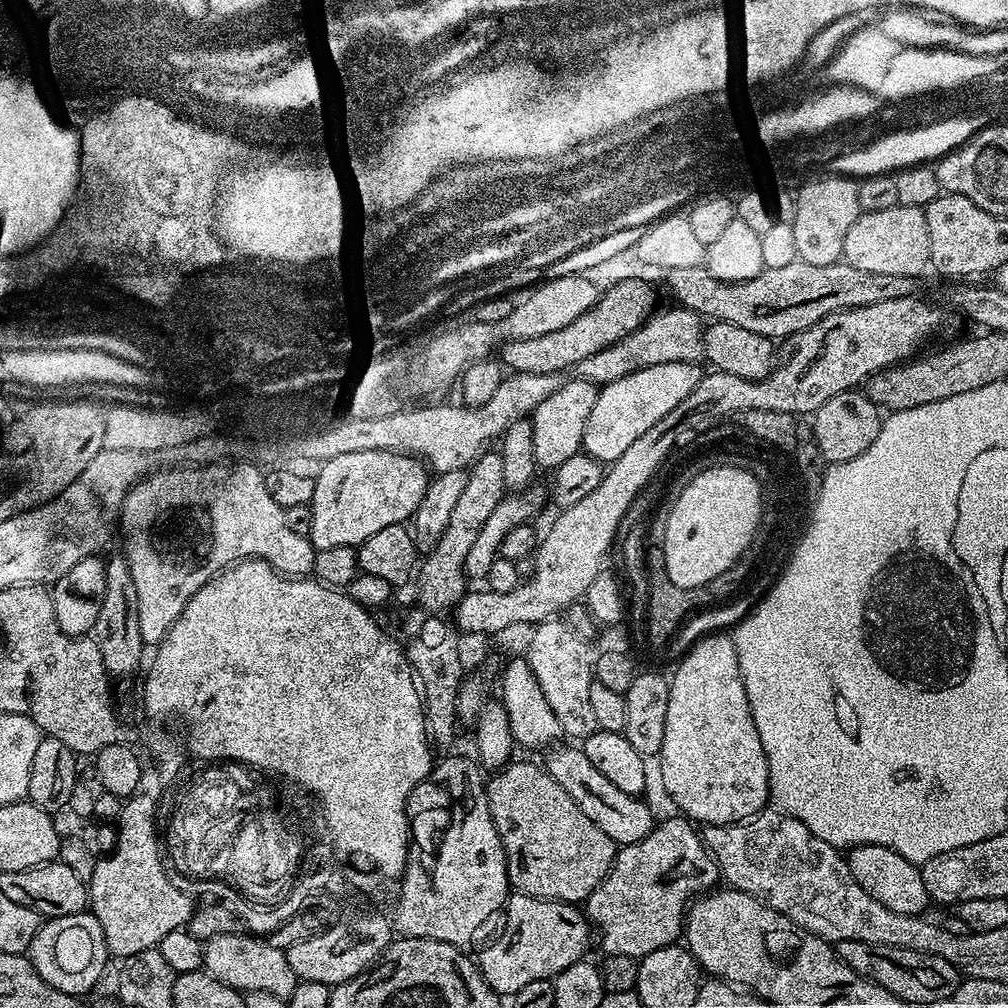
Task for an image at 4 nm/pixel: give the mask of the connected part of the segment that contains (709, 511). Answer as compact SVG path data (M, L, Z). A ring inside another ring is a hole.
M721 467L708 469L696 478L678 496L670 510L669 521L662 527L663 551L665 556L665 572L670 578L673 589L703 589L712 578L718 578L723 571L734 566L743 554L753 547L756 531L760 527L759 502L761 481L754 472L742 468Z

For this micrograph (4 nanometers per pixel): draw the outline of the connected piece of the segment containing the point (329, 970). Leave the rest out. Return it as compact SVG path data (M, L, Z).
M368 917L348 924L347 927L336 928L335 932L329 932L327 935L300 940L297 944L288 946L286 951L290 970L294 970L297 981L309 980L335 986L344 984L373 967L393 939L384 927L384 921Z

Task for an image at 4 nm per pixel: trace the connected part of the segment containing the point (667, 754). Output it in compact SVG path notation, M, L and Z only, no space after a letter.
M713 634L704 636L693 644L683 656L679 657L676 673L671 673L668 689L670 690L670 706L666 710L666 738L662 738L662 750L658 757L660 763L660 780L664 783L664 788L668 791L668 796L677 804L679 811L687 819L700 826L709 824L739 824L745 820L751 820L759 812L765 811L769 803L770 793L768 790L768 759L766 750L762 746L762 738L758 738L758 726L754 726L754 718L750 710L748 695L744 689L744 683L740 677L740 667L738 666L738 654L732 641L731 635Z

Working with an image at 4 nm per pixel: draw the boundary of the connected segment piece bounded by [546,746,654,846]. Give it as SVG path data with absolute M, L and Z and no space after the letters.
M553 747L548 752L553 751L548 756L546 771L555 778L558 786L562 786L562 790L566 790L566 794L570 794L570 798L574 798L574 802L578 802L582 814L586 814L590 822L597 824L617 846L633 844L650 834L654 827L654 819L652 820L652 812L644 798L626 794L626 790L618 790L618 786L614 786L610 778L602 774L602 770L597 770L579 747L558 747Z

